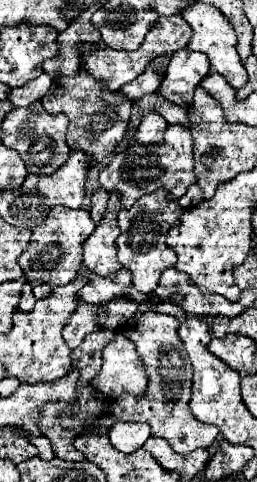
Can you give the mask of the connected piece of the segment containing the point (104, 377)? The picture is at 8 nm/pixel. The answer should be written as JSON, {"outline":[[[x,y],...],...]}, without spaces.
{"outline":[[[115,334],[115,342],[103,348],[103,366],[91,380],[91,386],[109,400],[117,400],[125,392],[141,398],[147,392],[147,382],[135,344],[127,336]]]}

